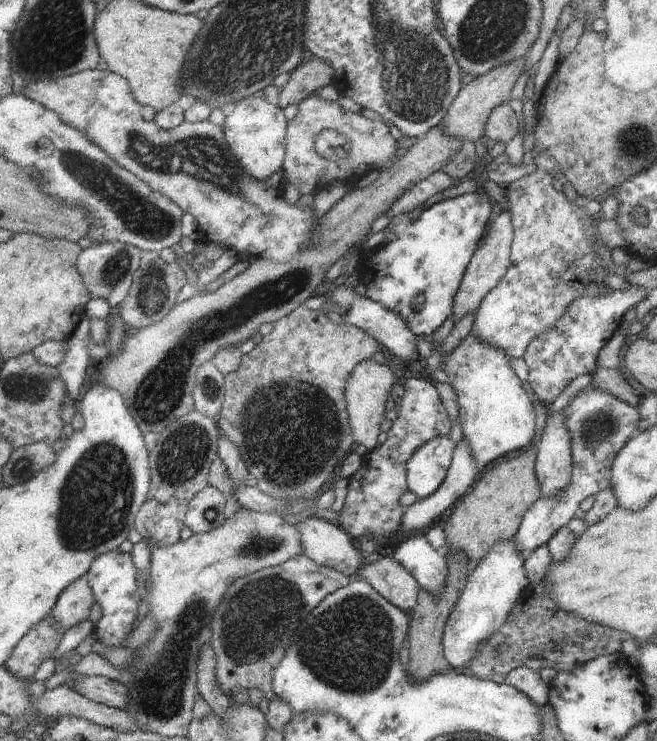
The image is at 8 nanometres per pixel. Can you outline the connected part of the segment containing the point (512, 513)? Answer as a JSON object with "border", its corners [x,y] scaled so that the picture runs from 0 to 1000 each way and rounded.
{"border":[[[795,607],[788,618],[779,615],[779,621],[767,626],[758,622],[758,626],[752,626],[752,634],[740,634],[734,650],[726,649],[686,694],[676,713],[679,735],[670,741],[670,748],[682,753],[705,744],[715,756],[734,761],[760,731],[782,730],[796,709],[798,698],[826,671],[817,641],[819,617],[816,610]]]}

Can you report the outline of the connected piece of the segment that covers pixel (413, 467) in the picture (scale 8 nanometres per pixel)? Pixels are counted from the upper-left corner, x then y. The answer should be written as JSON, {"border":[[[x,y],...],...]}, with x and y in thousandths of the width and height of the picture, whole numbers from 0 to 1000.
{"border":[[[670,590],[644,602],[621,628],[623,653],[638,673],[654,672],[679,650],[689,628],[691,594]]]}

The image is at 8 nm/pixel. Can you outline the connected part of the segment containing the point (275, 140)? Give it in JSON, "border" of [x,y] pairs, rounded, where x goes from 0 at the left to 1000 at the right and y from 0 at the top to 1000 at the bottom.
{"border":[[[377,131],[368,136],[356,151],[344,159],[341,167],[346,190],[356,204],[359,213],[365,215],[371,229],[391,244],[408,244],[428,238],[437,219],[437,194],[440,182],[440,165],[432,146],[411,134]]]}

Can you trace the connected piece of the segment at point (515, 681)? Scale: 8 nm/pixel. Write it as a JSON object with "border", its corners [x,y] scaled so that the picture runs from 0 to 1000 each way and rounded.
{"border":[[[810,900],[787,901],[772,912],[770,920],[798,933],[798,937],[822,953],[839,946],[839,926],[831,923],[822,908]]]}

